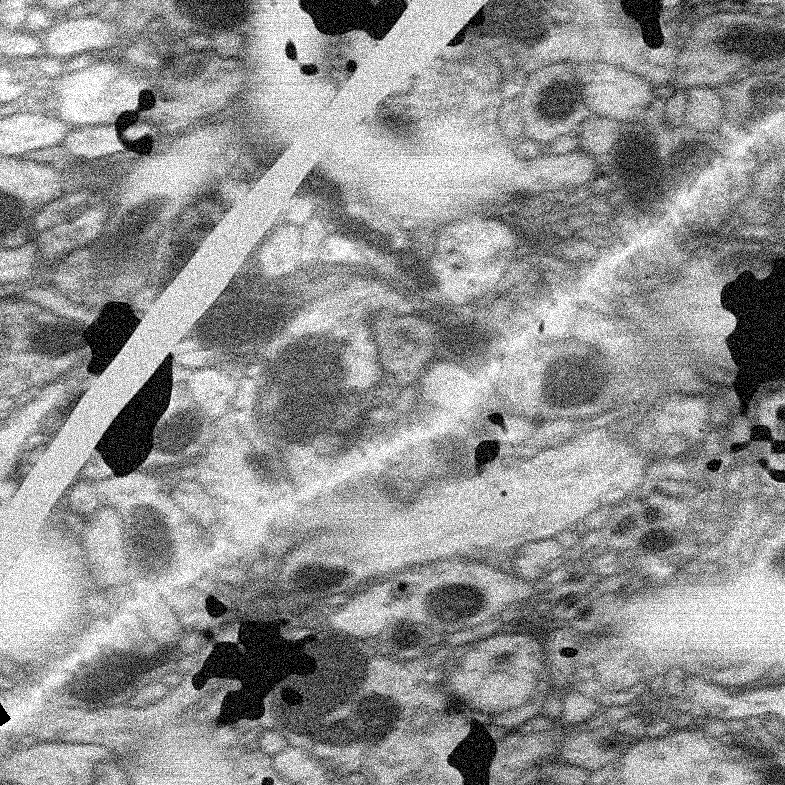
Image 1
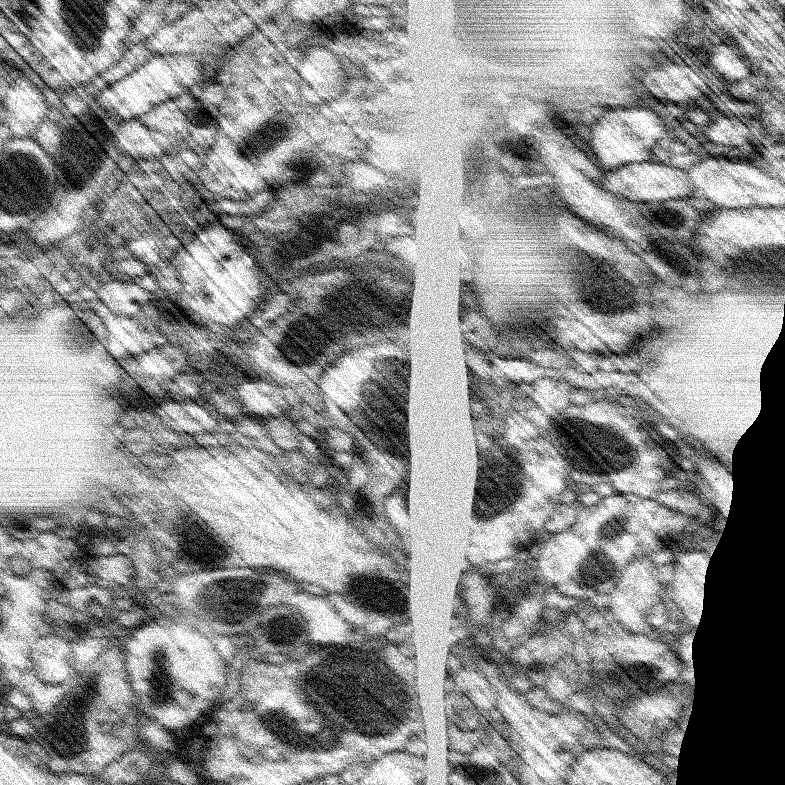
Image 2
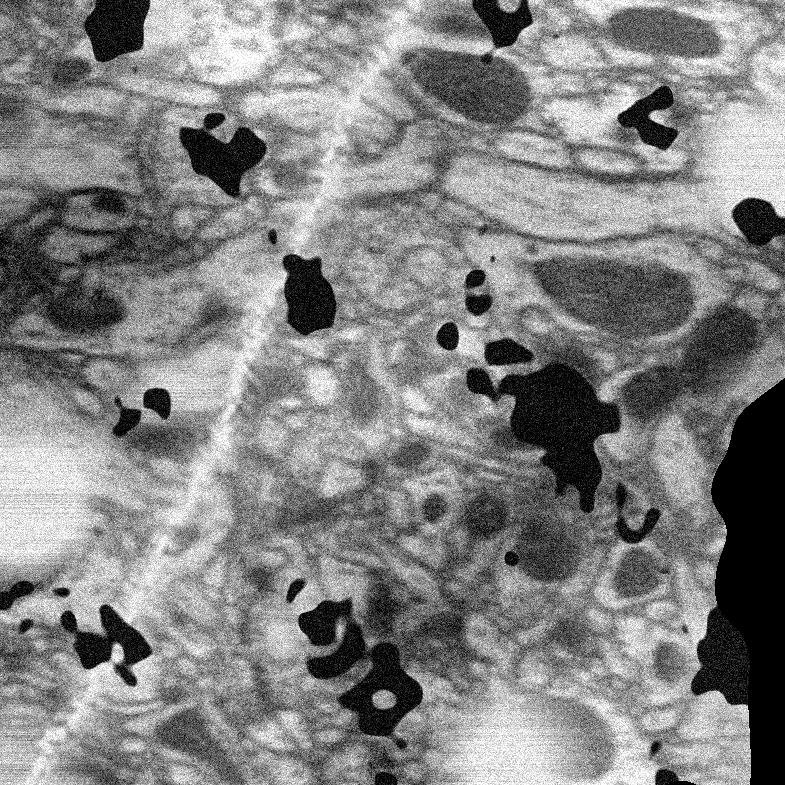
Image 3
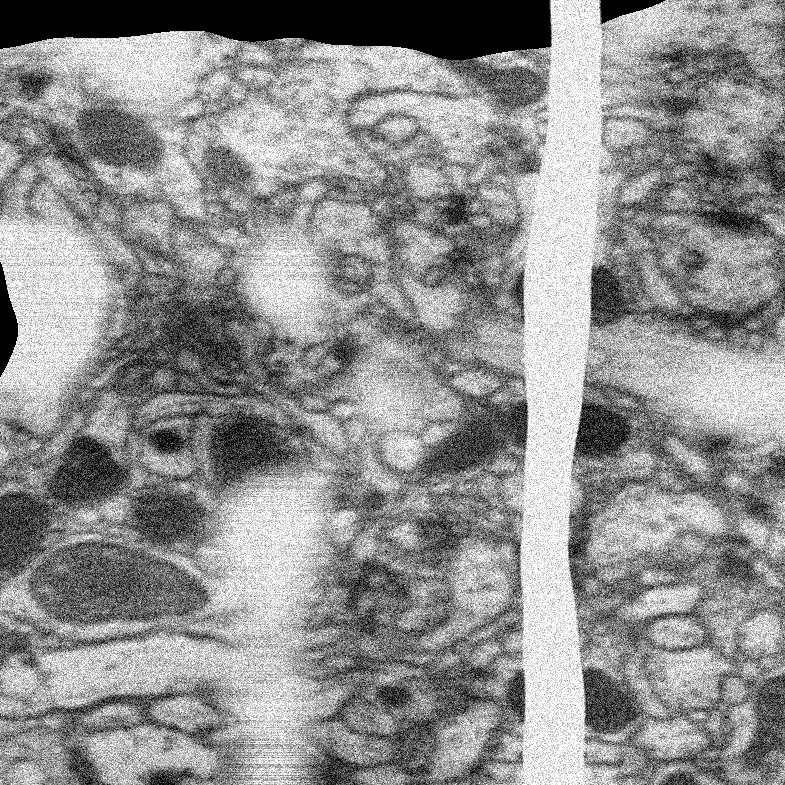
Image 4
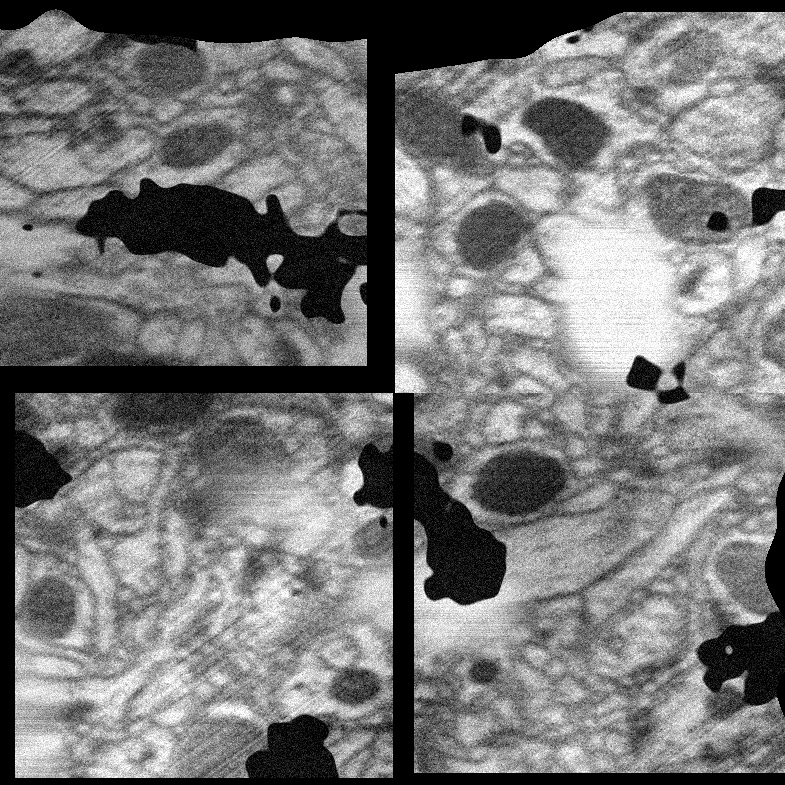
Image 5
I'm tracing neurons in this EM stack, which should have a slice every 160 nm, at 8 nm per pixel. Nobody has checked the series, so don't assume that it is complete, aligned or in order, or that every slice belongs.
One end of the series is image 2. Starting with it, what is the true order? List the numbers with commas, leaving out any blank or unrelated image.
2, 1, 5, 4, 3

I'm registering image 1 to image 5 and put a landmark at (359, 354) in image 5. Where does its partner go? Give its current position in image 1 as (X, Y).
(464, 262)

